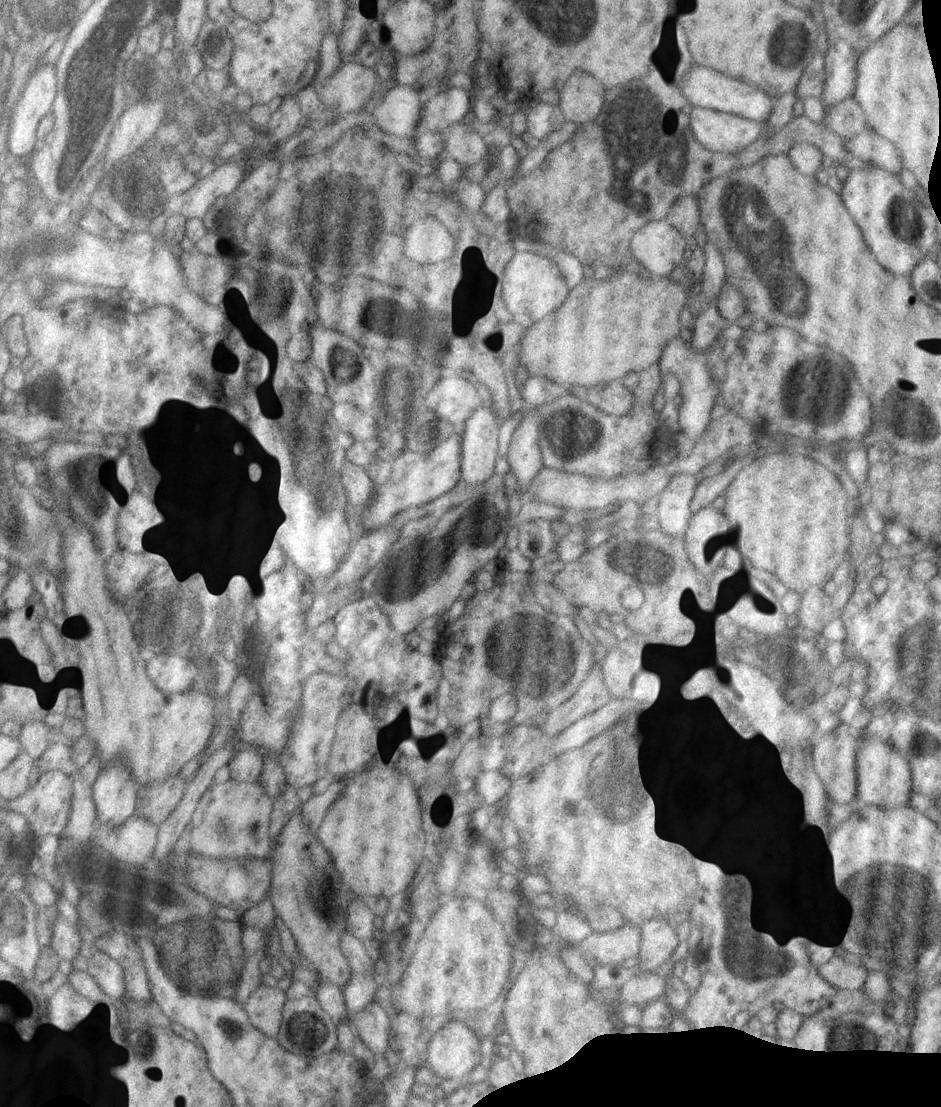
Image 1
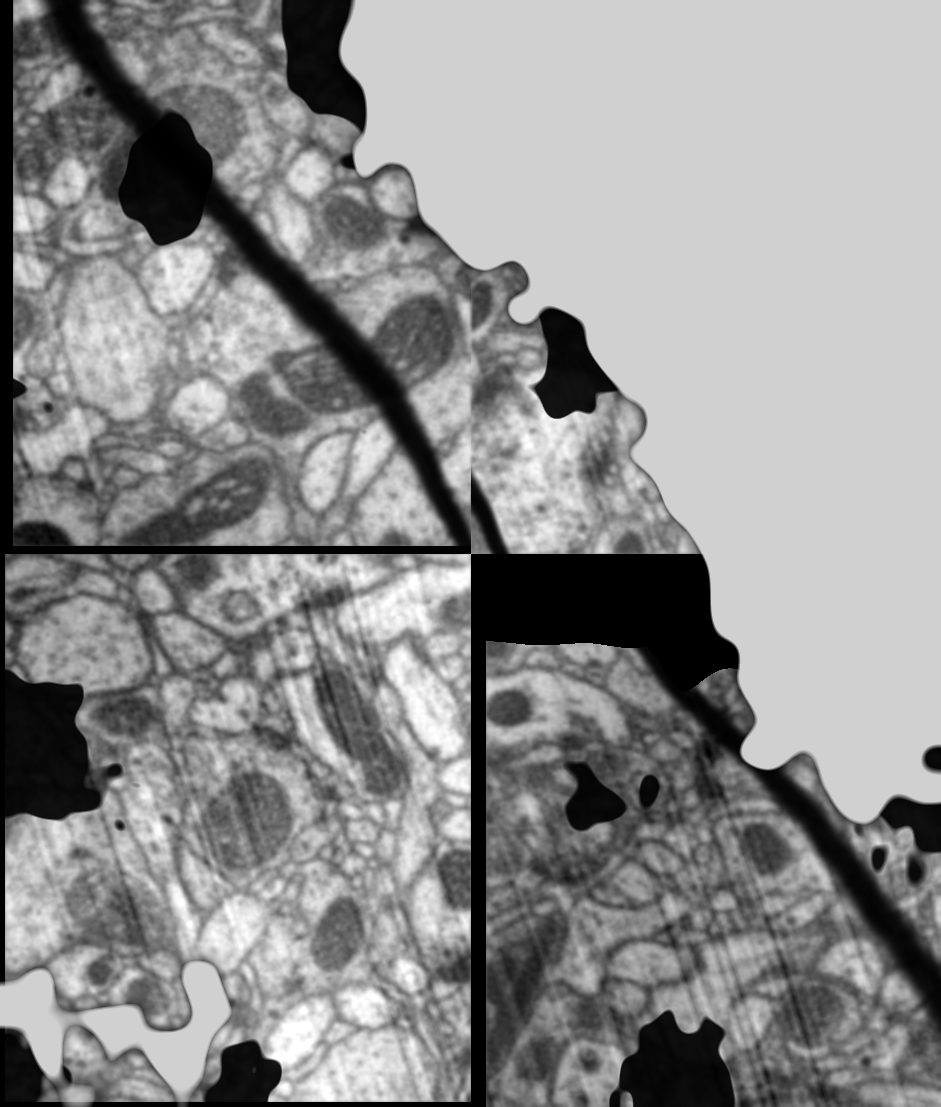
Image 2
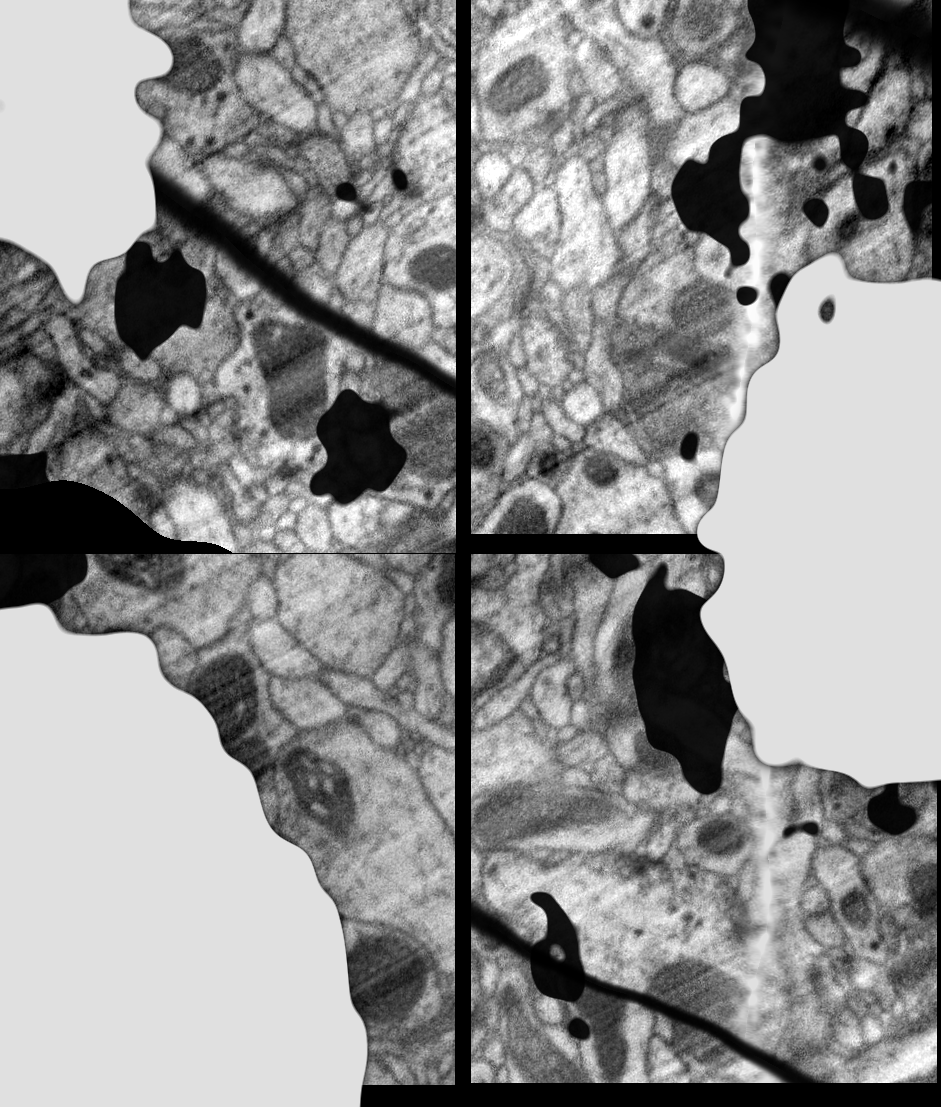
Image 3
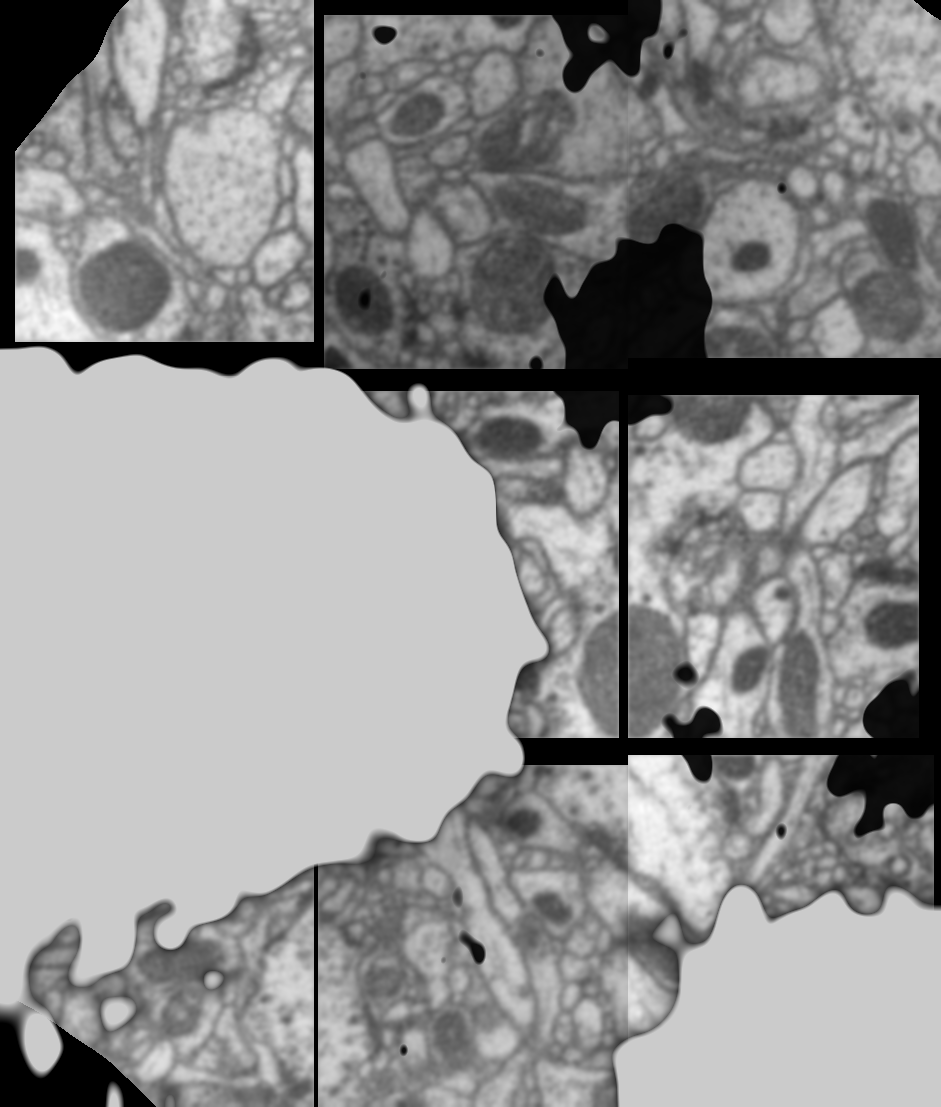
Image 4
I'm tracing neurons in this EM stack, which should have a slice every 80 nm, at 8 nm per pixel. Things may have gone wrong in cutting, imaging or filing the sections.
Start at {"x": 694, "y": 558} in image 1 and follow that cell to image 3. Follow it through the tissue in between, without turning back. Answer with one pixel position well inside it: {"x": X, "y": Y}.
{"x": 264, "y": 20}

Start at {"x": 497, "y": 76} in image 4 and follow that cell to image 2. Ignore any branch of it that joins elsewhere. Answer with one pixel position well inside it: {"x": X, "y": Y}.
{"x": 85, "y": 969}

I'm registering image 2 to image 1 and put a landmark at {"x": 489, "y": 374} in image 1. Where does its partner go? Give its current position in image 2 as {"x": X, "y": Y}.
{"x": 85, "y": 227}

